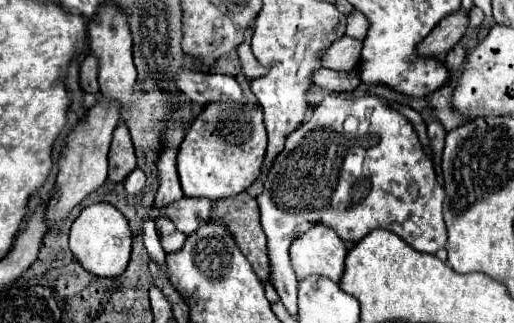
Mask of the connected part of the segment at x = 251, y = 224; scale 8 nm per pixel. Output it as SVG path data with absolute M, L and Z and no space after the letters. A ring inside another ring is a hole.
M240 193L236 197L230 199L220 199L218 203L212 205L212 215L208 219L208 223L218 221L220 225L226 225L226 229L230 231L230 235L234 237L238 249L242 251L242 255L250 261L250 265L254 267L256 275L262 281L268 281L270 275L270 261L268 261L268 249L266 249L266 237L264 231L260 227L260 211L258 211L258 201L254 197L250 197L248 193Z

